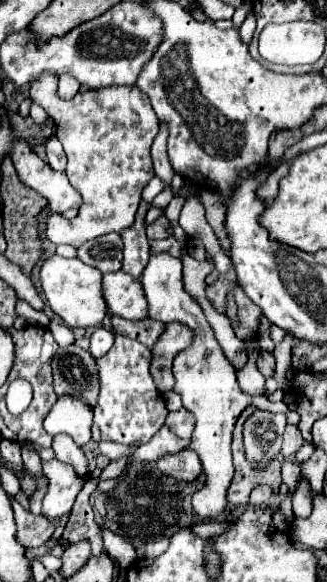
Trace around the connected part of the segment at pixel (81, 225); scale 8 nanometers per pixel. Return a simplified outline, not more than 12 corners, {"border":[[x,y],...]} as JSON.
{"border":[[135,85],[31,99],[55,119],[75,219],[47,239],[81,247],[133,225],[155,177],[159,119]]}

